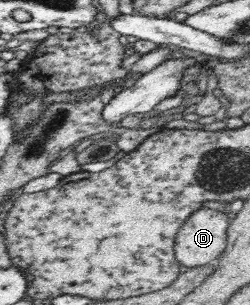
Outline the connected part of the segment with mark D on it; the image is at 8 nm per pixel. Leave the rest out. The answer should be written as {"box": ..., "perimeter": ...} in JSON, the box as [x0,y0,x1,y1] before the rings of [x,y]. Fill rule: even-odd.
{"box":[174,209,231,268],"perimeter":[[[198,209],[183,223],[175,237],[174,252],[180,264],[194,268],[211,264],[228,245],[231,211]]]}

